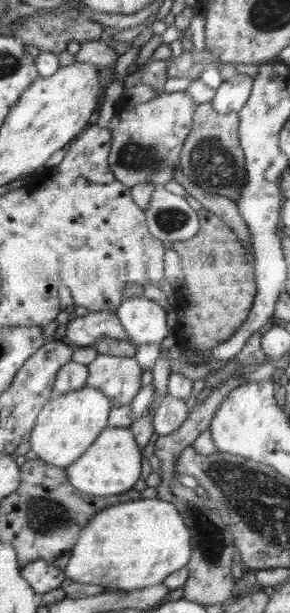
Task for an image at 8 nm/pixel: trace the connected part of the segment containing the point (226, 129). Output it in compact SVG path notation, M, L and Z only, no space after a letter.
M211 103L198 104L192 123L191 131L180 151L183 175L204 193L227 196L235 201L247 183L244 151L238 140L238 113L216 113Z

